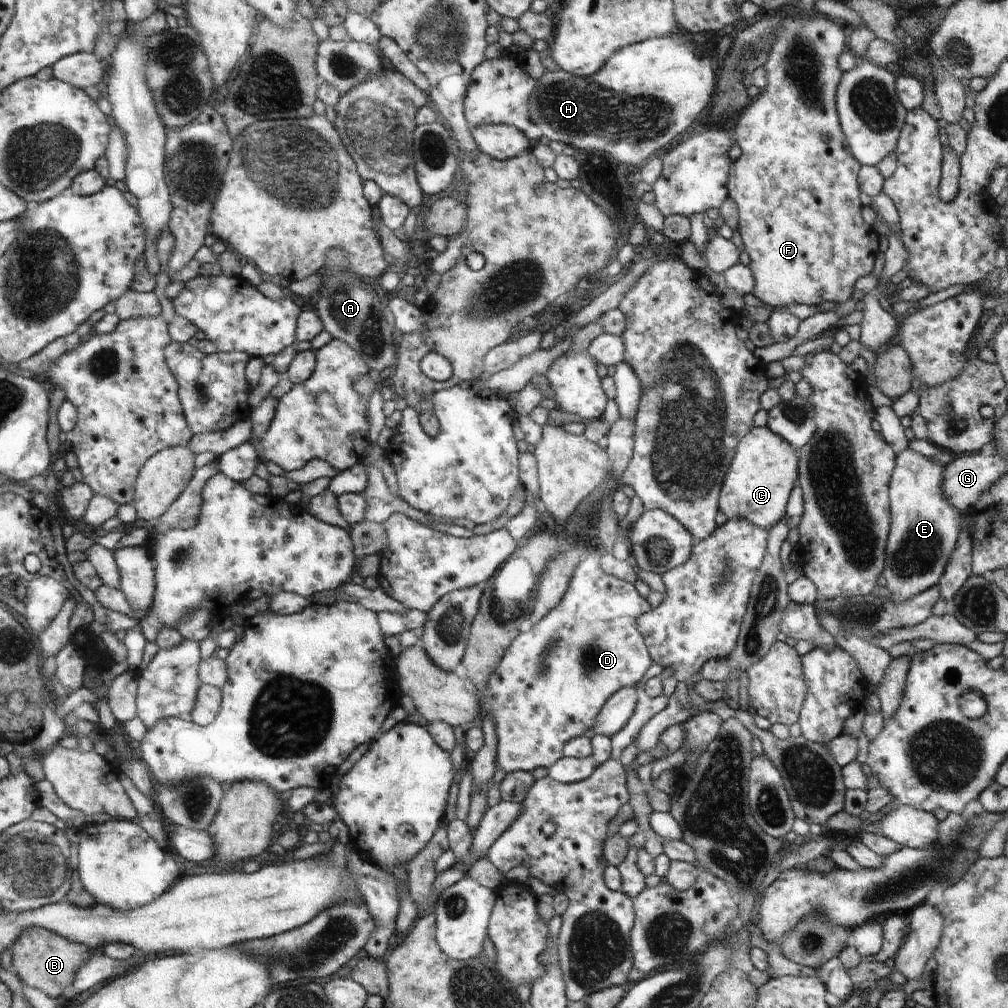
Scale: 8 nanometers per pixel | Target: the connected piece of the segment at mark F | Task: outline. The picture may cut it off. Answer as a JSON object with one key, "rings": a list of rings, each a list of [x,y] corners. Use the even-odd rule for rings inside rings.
{"rings":[[[784,16],[780,20],[778,30],[774,30],[774,38],[770,44],[770,56],[764,64],[766,70],[766,88],[756,96],[740,114],[732,134],[736,142],[735,157],[731,161],[728,177],[728,196],[738,206],[738,218],[742,242],[745,251],[750,256],[751,262],[747,266],[754,276],[754,290],[751,292],[760,300],[773,309],[782,309],[791,304],[810,304],[820,306],[823,302],[842,303],[852,298],[854,284],[858,278],[870,274],[876,264],[878,254],[878,236],[872,232],[872,228],[862,220],[862,204],[860,204],[860,192],[856,184],[856,174],[860,168],[860,162],[847,150],[846,134],[841,128],[840,115],[837,112],[837,89],[841,82],[842,70],[838,68],[838,58],[844,52],[844,32],[842,28],[824,18],[824,16]]]}

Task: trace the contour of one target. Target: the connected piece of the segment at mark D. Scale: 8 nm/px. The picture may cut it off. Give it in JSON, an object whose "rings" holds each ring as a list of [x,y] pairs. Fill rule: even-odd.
{"rings":[[[590,551],[590,554],[579,561],[576,570],[572,572],[572,578],[570,578],[570,584],[568,584],[568,590],[562,598],[562,602],[558,606],[554,607],[552,612],[548,612],[544,618],[540,619],[540,622],[533,624],[532,628],[527,632],[521,632],[514,638],[513,644],[509,646],[508,652],[502,658],[501,664],[497,666],[497,670],[494,670],[492,676],[489,679],[489,686],[484,695],[480,697],[480,716],[483,714],[490,714],[492,716],[492,722],[494,722],[494,732],[496,732],[497,740],[497,754],[496,754],[496,769],[501,769],[505,774],[511,772],[524,771],[532,772],[535,768],[550,768],[557,760],[564,757],[563,754],[566,744],[574,738],[580,738],[581,736],[590,735],[590,732],[594,730],[594,722],[598,720],[598,714],[602,712],[602,707],[606,704],[606,701],[613,696],[614,693],[618,693],[622,689],[634,688],[638,683],[643,682],[644,675],[650,665],[653,663],[652,655],[649,653],[649,649],[645,644],[645,636],[638,630],[638,618],[642,614],[646,614],[653,606],[647,601],[647,598],[642,598],[636,590],[635,584],[626,582],[626,580],[620,579],[613,575],[609,575],[602,569],[600,565],[600,558],[603,551]]]}

